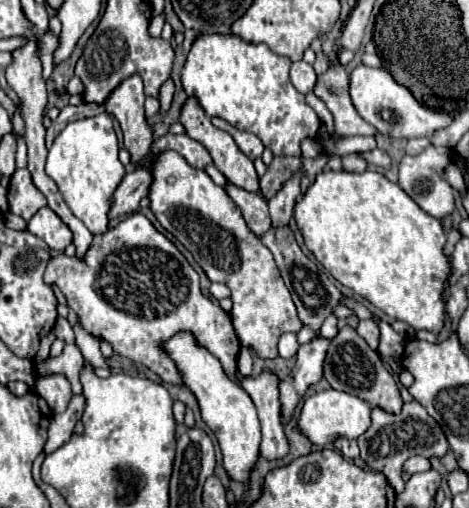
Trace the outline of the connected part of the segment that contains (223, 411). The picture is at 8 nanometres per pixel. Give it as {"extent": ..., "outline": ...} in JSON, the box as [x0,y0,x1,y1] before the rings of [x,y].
{"extent":[162,331,260,481],"outline":[[[190,331],[176,333],[164,341],[162,349],[176,363],[176,369],[182,375],[182,383],[196,395],[204,423],[216,433],[216,439],[222,449],[222,465],[230,479],[246,481],[248,469],[256,463],[260,453],[260,421],[250,401],[250,395],[240,387],[240,383],[226,377],[222,363],[208,351],[198,345],[198,339]]]}

